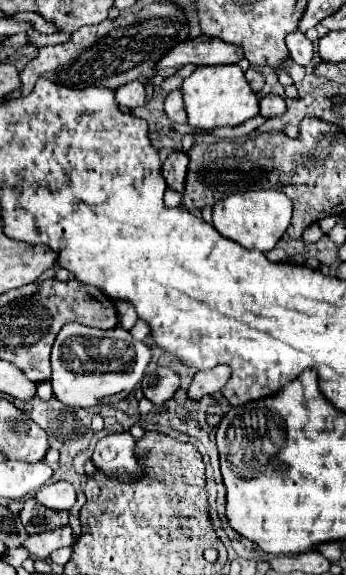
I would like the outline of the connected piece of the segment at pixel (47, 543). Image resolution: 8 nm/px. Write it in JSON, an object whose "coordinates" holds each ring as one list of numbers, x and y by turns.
{"coordinates":[[61,525,59,529,45,531,45,533,39,533,39,535,31,535,23,543,23,547,31,553,31,559,49,559,49,555,55,549,71,547,73,543,75,543,75,537,73,537,71,525]]}

